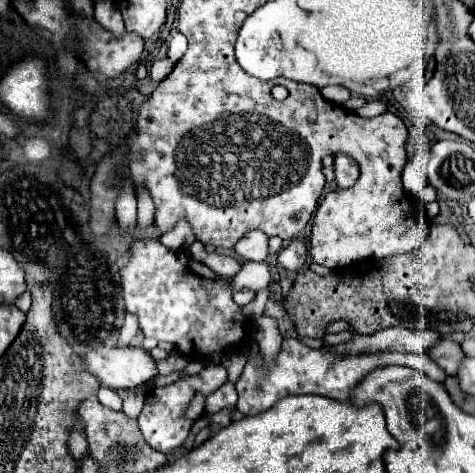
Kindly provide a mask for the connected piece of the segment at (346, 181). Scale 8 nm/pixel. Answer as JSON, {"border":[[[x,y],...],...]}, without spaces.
{"border":[[[338,154],[334,156],[334,174],[336,174],[338,188],[350,188],[356,184],[360,170],[358,170],[358,164],[350,156]]]}

